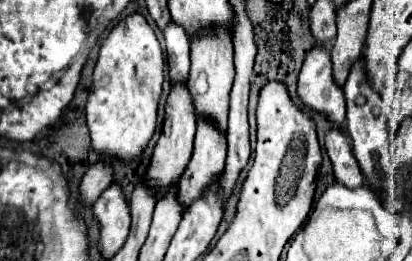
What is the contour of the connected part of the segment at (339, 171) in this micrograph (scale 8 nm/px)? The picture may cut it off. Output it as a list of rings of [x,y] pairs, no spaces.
[[[331,129],[325,137],[325,149],[333,163],[333,175],[335,181],[345,185],[347,189],[357,189],[363,185],[361,169],[355,161],[355,155],[347,143],[347,137],[339,129]]]

